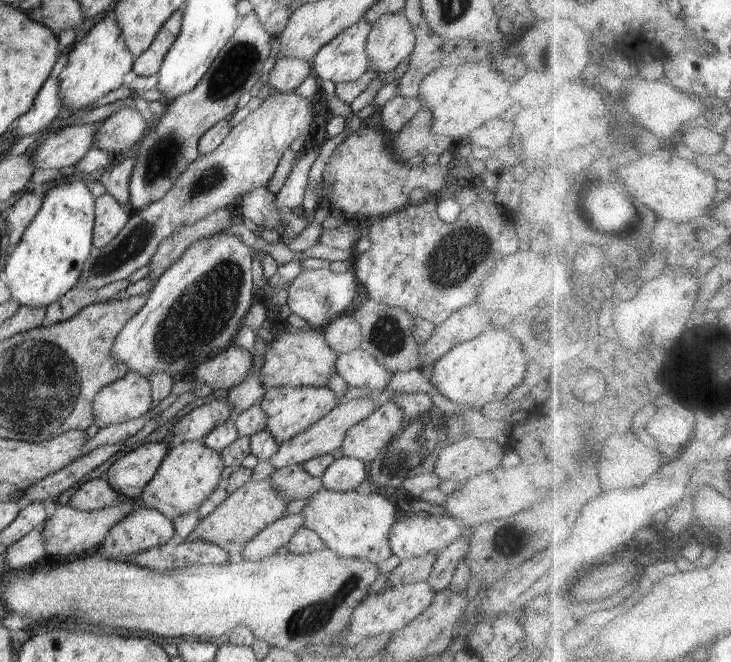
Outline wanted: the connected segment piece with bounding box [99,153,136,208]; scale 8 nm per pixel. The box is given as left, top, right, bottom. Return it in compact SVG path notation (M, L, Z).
M126 153L122 160L118 159L114 166L107 168L108 170L100 176L99 180L106 188L107 194L127 208L130 207L130 182L135 162L135 154Z

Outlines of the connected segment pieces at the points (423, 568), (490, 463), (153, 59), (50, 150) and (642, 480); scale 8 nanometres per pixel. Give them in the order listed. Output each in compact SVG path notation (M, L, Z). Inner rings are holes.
M426 553L419 557L404 559L388 574L386 586L426 583L436 559L437 553Z
M466 436L440 448L433 473L441 480L465 483L501 465L507 448L497 442Z
M183 8L176 10L174 15L166 20L164 26L160 28L158 36L150 44L150 48L133 61L134 75L148 77L158 73L169 48L172 48L172 44L178 39L178 34L181 32L182 16Z
M100 122L70 125L42 140L38 146L28 150L34 156L34 168L55 169L76 166L86 153L94 147L94 134Z
M630 432L630 434L614 434L606 442L604 452L602 452L602 460L600 460L602 484L604 484L606 490L644 486L656 472L662 470L662 466L664 466L662 460L664 460L664 456L658 450L646 446L634 432Z

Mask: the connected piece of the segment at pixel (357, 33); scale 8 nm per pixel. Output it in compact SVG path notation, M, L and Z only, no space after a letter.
M362 20L340 32L324 48L320 48L311 66L318 80L331 80L335 84L360 78L369 69L365 44L372 24Z

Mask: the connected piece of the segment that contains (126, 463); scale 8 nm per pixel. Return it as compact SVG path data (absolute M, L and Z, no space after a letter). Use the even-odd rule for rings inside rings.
M161 441L146 442L118 458L104 475L105 480L123 499L140 496L146 484L154 478L161 461L170 448Z

